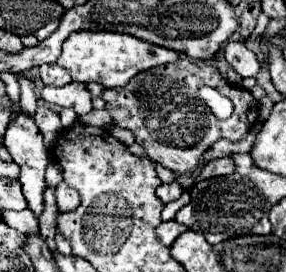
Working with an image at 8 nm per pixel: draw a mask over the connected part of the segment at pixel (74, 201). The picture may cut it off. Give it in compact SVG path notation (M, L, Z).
M64 181L56 187L56 203L58 203L58 209L64 213L64 211L72 211L80 205L80 195L76 189L72 189L70 185L66 185Z

